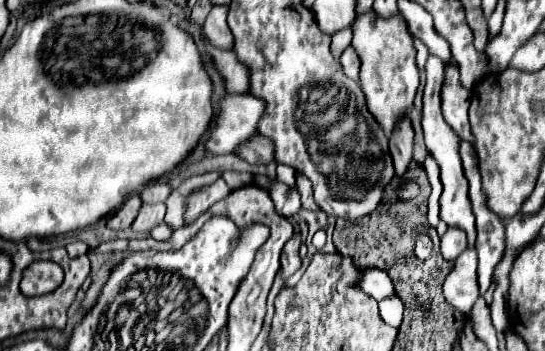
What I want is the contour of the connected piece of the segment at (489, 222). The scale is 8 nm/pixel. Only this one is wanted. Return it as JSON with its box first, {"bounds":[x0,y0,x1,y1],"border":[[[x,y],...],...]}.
{"bounds":[461,141,507,295],"border":[[[461,141],[461,161],[463,161],[463,169],[465,169],[465,177],[469,181],[469,199],[471,199],[471,207],[473,207],[473,213],[475,213],[475,223],[477,223],[477,253],[479,253],[479,289],[481,289],[481,295],[489,289],[491,285],[491,273],[495,269],[495,265],[501,261],[503,253],[505,253],[505,247],[507,247],[507,235],[505,235],[505,223],[499,221],[499,217],[495,217],[495,213],[491,213],[491,209],[487,209],[487,203],[485,203],[485,197],[483,197],[483,187],[481,187],[481,177],[479,177],[479,167],[477,167],[477,157],[475,157],[475,151],[471,147],[471,143],[467,141]]]}

